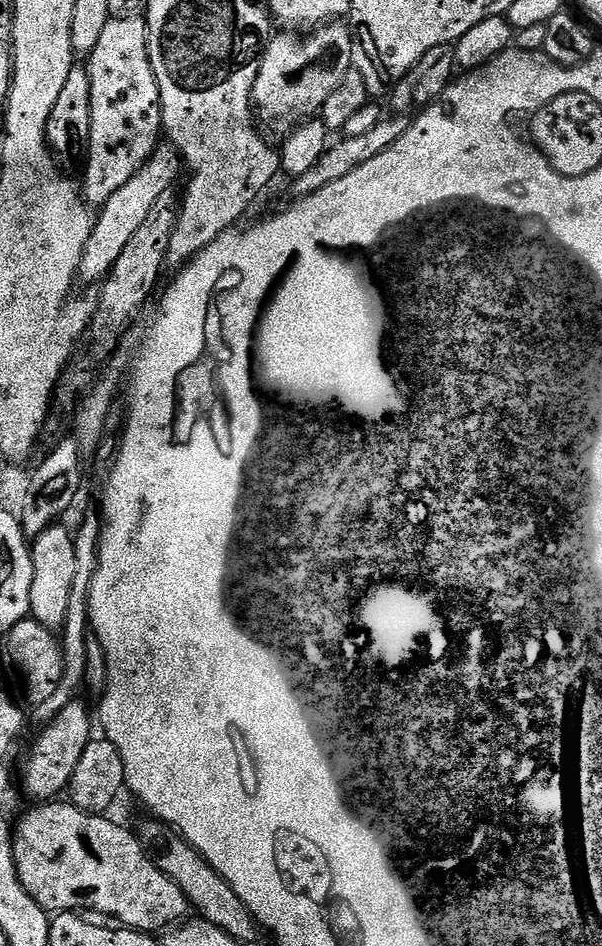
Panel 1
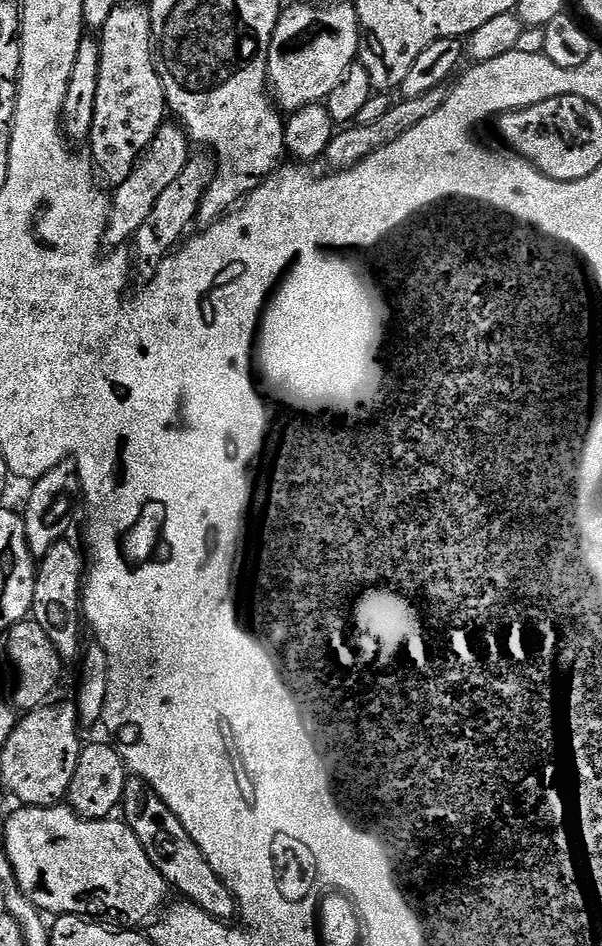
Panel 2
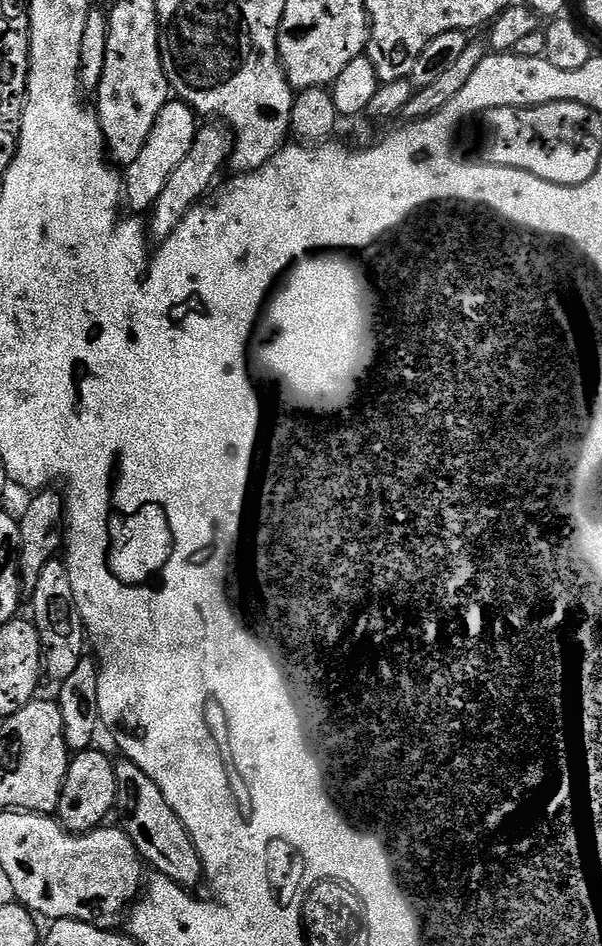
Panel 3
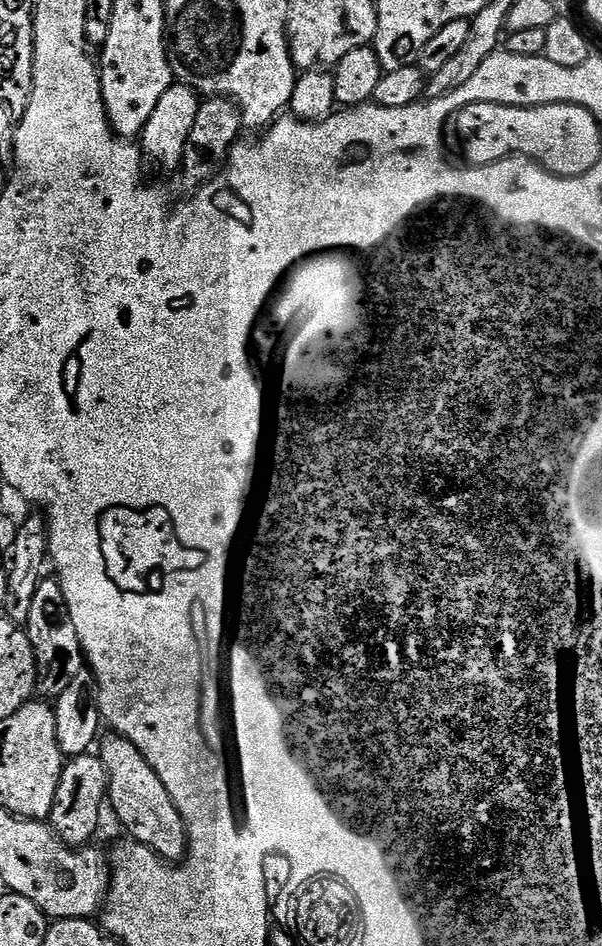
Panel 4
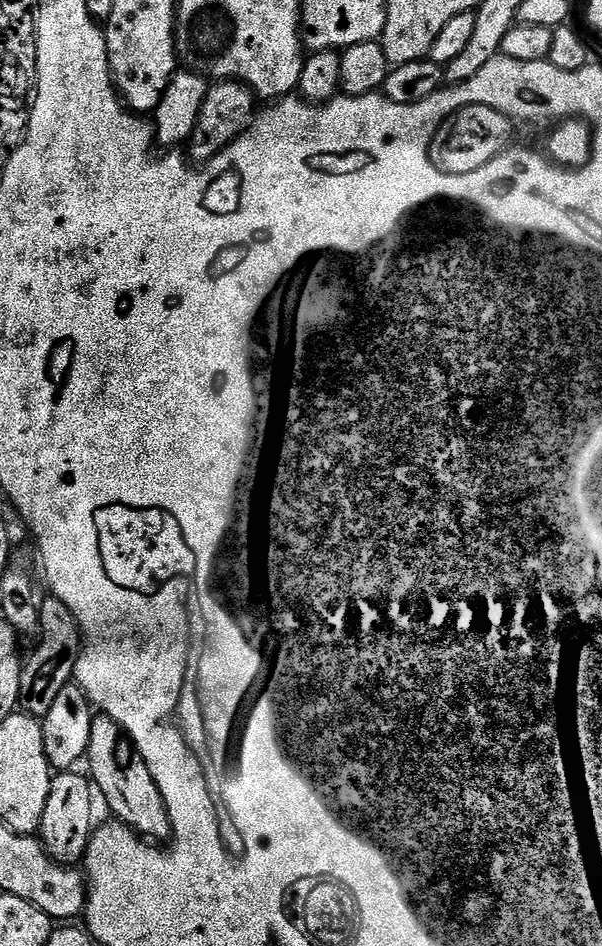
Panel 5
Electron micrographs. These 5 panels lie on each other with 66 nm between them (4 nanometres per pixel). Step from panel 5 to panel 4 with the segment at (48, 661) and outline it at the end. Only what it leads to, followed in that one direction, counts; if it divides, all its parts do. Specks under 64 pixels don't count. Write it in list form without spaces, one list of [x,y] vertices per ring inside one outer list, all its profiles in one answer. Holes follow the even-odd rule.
[[[55,578],[41,579],[34,602],[30,605],[30,618],[26,625],[30,642],[36,649],[37,697],[55,702],[64,690],[86,668],[86,649],[80,645],[78,630],[74,630],[74,618],[66,606],[66,594],[62,594],[60,581]]]

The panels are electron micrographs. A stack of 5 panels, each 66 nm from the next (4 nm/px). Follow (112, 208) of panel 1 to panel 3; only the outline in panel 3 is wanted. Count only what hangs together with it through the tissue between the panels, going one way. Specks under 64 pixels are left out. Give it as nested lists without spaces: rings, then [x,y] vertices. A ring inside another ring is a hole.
[[[172,98],[166,106],[162,106],[154,122],[154,130],[150,130],[150,138],[146,138],[146,146],[142,146],[142,154],[138,154],[138,158],[127,165],[122,176],[122,200],[127,207],[129,204],[136,211],[133,213],[147,213],[155,204],[158,194],[166,190],[170,174],[182,166],[182,158],[186,158],[186,154],[190,154],[190,146],[194,146],[197,127],[198,114],[183,100]]]

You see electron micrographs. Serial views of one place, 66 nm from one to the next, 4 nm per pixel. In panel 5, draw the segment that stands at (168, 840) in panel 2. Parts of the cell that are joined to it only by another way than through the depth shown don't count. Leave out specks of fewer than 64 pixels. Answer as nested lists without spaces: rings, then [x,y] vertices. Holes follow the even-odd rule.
[[[100,718],[90,732],[87,762],[92,763],[90,779],[102,795],[108,799],[108,808],[119,823],[128,825],[133,832],[156,842],[164,842],[172,835],[172,819],[166,810],[166,802],[156,785],[150,766],[140,756],[131,736],[113,720]]]

